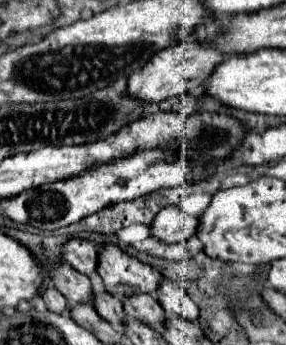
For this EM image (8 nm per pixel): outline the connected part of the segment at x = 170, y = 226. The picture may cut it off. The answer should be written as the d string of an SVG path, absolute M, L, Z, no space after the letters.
M176 205L162 209L150 223L152 237L166 245L182 243L184 239L188 239L190 235L196 233L196 227L198 227L198 217L186 215Z

